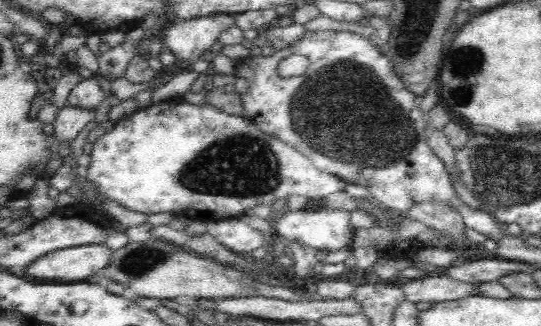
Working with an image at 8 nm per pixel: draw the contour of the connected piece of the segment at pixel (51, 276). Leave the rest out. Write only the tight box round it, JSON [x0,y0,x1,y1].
[21,244,111,282]

